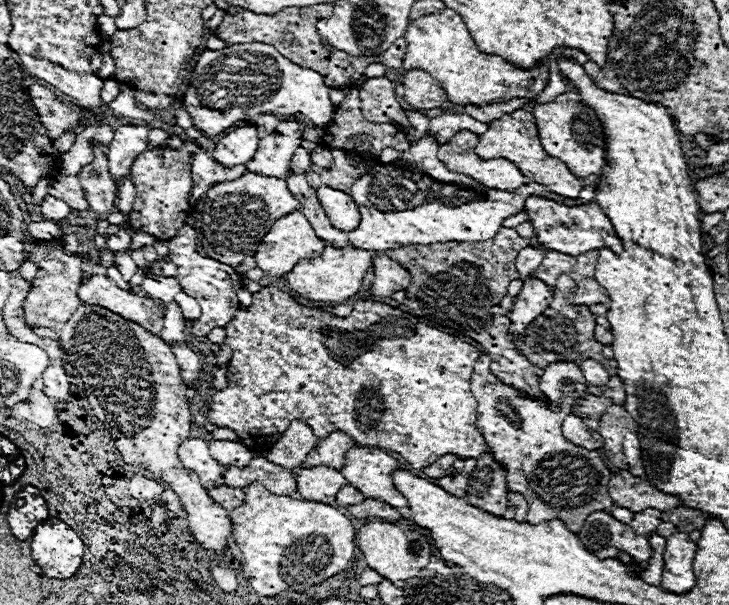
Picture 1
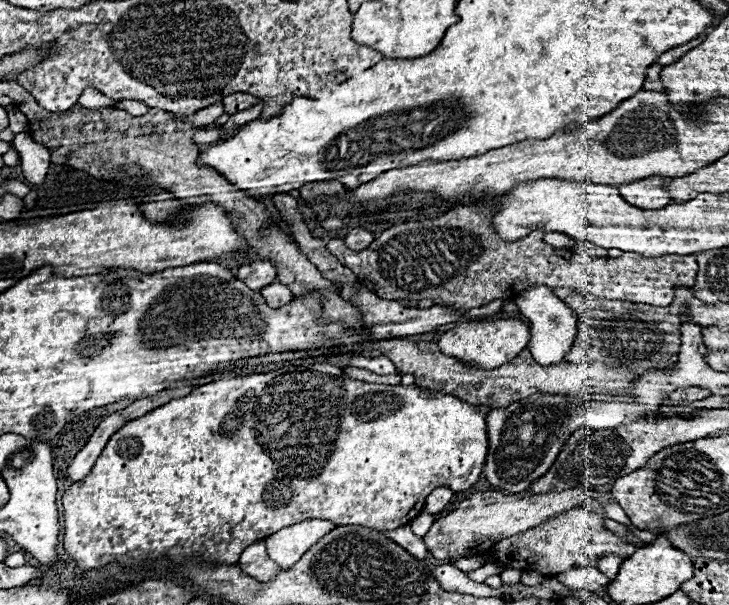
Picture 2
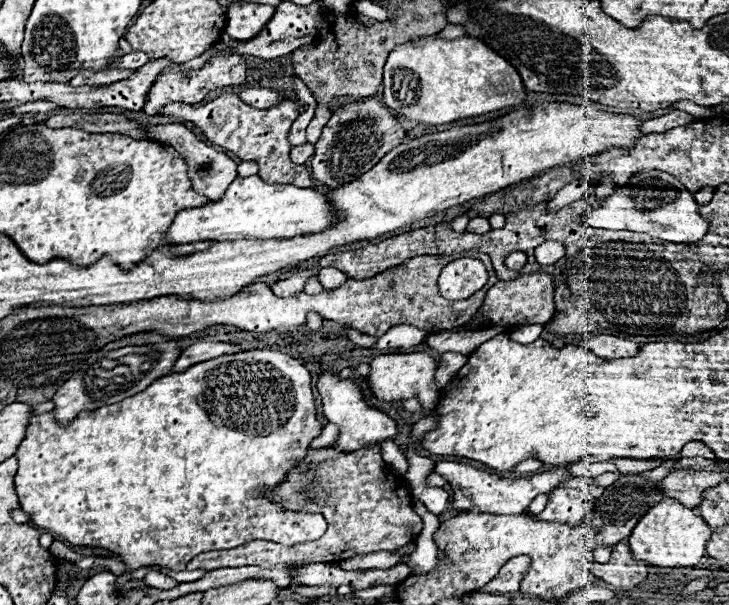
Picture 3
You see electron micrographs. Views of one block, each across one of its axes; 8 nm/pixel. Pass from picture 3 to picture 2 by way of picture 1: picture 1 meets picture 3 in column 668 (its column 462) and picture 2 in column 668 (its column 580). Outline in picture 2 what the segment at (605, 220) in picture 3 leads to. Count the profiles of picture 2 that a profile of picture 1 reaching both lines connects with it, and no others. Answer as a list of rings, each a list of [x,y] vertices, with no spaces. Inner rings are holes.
[[[650,176],[644,180],[622,184],[618,188],[626,202],[642,210],[658,210],[672,204],[670,192],[666,190],[666,178],[662,176]]]

